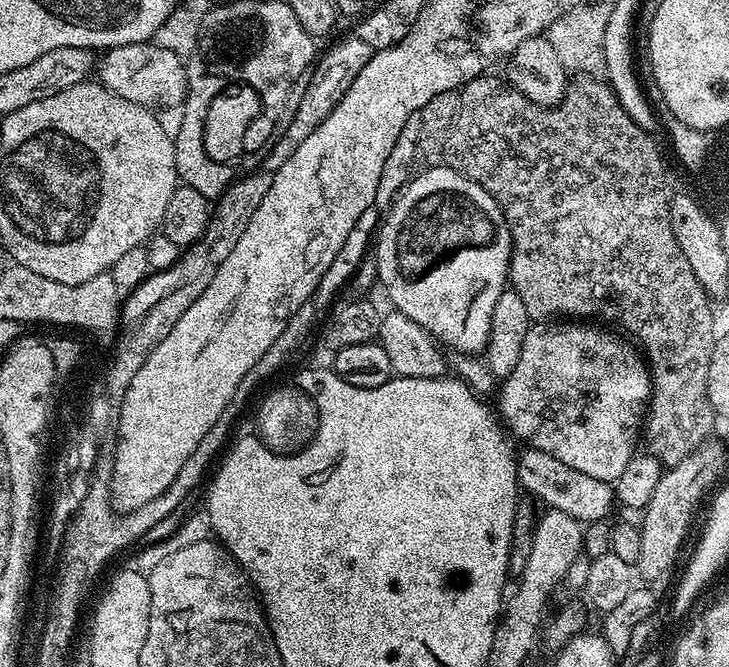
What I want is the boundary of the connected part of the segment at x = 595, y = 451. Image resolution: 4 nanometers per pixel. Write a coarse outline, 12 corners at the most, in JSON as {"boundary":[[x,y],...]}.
{"boundary":[[536,322],[499,385],[530,448],[615,482],[637,451],[645,357]]}

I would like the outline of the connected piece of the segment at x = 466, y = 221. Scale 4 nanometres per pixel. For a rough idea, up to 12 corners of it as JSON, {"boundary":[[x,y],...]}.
{"boundary":[[425,168],[374,240],[389,305],[483,353],[512,235],[469,176]]}

